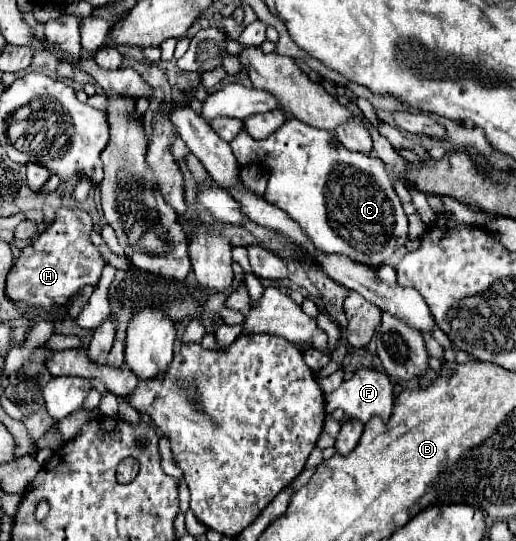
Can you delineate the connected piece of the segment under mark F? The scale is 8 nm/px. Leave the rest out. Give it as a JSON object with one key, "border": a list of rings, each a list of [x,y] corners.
{"border":[[[358,369],[350,381],[344,381],[336,391],[325,396],[326,413],[330,414],[332,409],[342,409],[350,419],[358,419],[362,423],[368,423],[372,417],[380,417],[384,423],[392,415],[394,399],[392,399],[392,383],[388,375],[380,371],[370,369]]]}

